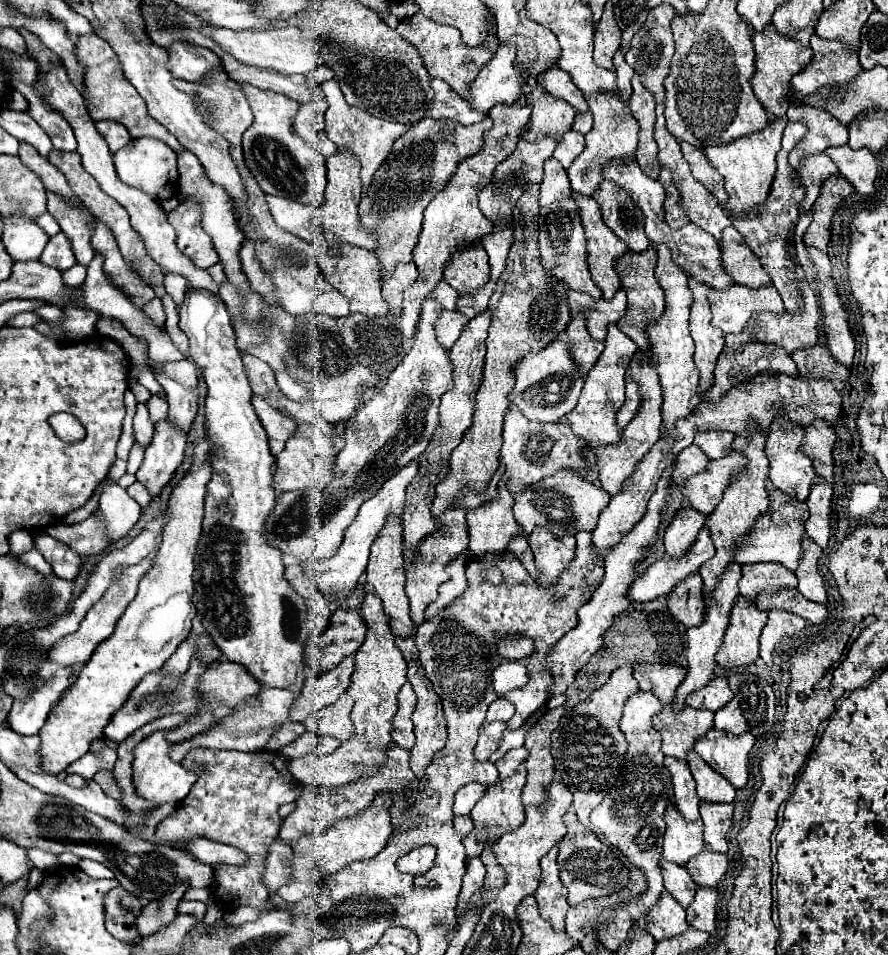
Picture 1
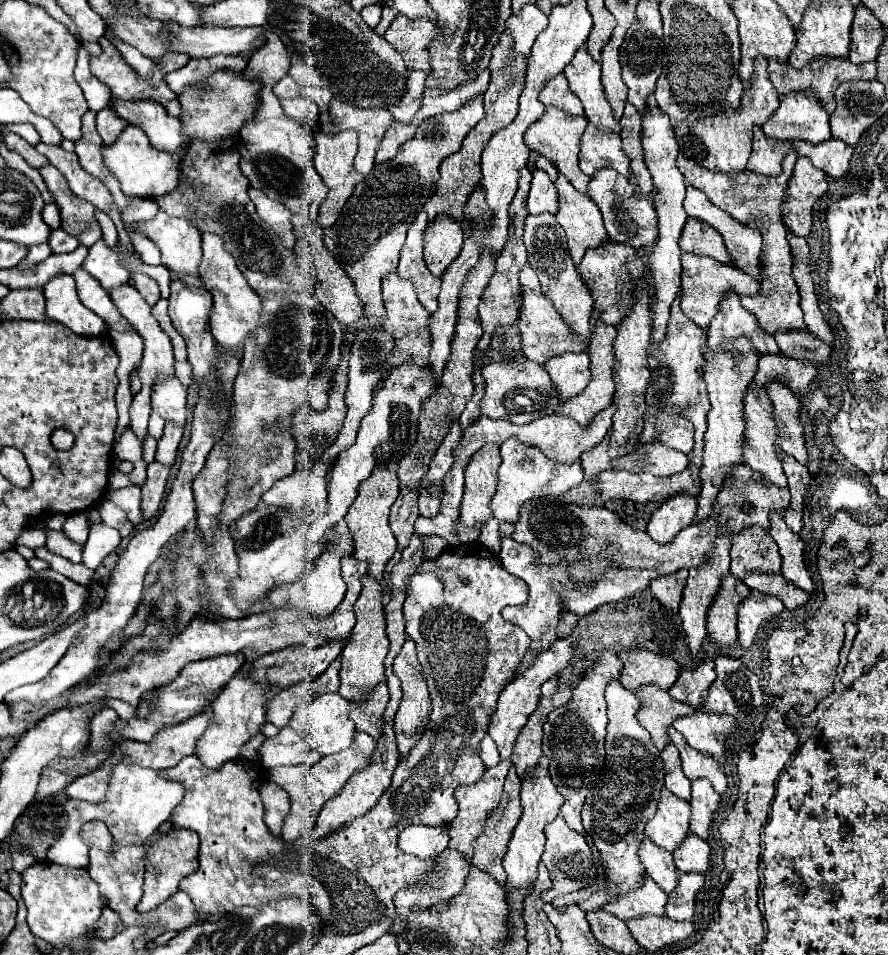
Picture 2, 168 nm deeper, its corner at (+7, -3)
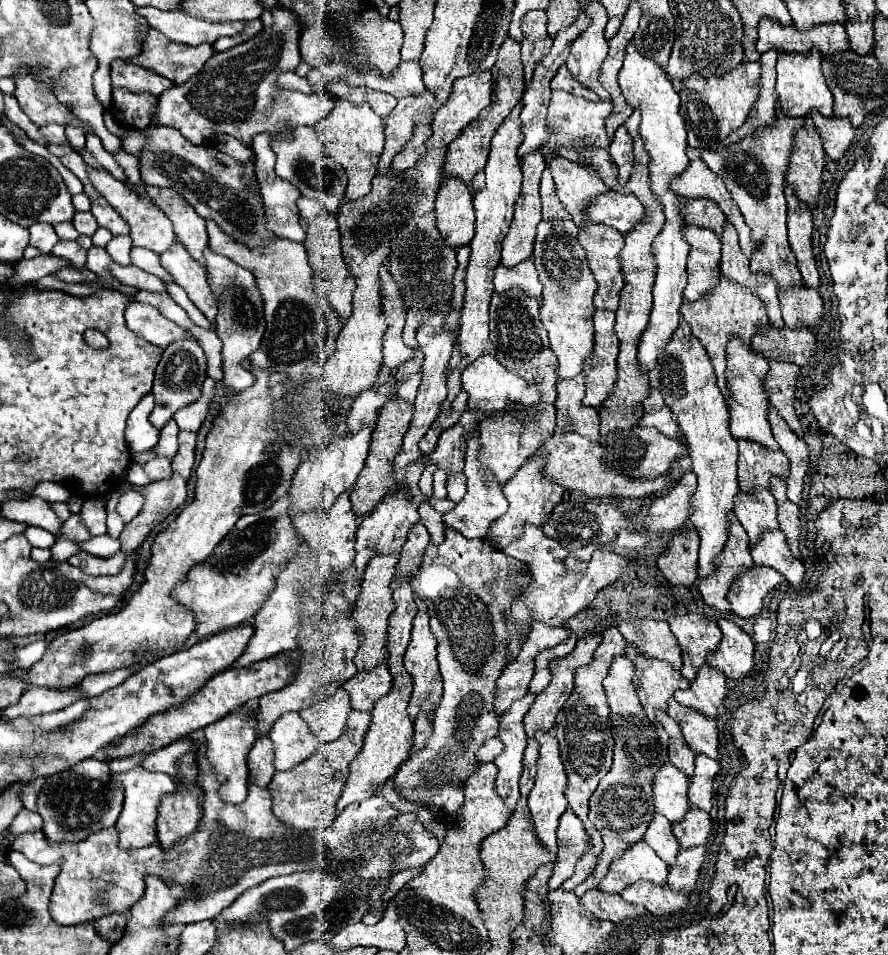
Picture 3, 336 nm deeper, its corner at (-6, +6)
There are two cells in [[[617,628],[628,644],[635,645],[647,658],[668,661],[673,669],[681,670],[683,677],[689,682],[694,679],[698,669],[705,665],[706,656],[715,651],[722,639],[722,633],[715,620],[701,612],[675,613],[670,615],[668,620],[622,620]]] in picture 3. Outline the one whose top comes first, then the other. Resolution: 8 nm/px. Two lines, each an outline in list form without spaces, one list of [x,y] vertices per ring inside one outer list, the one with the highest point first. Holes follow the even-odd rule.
[[[683,612],[675,613],[668,617],[670,630],[677,639],[678,646],[681,648],[683,664],[681,673],[685,679],[691,682],[698,669],[706,663],[706,656],[715,651],[715,647],[722,639],[722,633],[715,623],[715,620],[708,618],[705,613],[701,612]]]
[[[622,620],[617,628],[628,644],[635,645],[647,658],[668,661],[673,669],[681,670],[681,648],[667,620]]]

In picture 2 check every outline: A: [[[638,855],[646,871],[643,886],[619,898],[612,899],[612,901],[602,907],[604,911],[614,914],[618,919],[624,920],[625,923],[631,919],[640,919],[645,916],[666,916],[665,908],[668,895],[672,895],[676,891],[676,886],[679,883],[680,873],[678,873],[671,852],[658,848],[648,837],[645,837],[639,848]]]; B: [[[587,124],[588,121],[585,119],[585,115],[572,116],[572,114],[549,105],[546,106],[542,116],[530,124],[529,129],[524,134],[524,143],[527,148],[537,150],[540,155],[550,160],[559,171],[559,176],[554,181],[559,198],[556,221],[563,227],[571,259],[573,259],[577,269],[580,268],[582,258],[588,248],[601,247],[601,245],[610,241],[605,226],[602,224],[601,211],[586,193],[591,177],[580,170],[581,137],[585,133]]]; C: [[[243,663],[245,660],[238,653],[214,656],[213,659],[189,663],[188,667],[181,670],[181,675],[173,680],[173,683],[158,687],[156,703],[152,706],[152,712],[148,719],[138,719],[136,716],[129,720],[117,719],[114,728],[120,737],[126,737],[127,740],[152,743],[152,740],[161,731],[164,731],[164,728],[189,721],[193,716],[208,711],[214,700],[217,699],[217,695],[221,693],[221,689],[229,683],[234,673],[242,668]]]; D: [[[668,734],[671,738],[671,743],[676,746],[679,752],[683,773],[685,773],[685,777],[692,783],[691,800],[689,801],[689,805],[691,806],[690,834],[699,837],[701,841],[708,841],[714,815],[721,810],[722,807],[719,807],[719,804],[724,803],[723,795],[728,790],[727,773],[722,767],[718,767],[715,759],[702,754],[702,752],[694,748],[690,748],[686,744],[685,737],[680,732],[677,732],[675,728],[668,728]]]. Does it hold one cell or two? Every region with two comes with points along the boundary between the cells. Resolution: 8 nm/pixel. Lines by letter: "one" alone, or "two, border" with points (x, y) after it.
A: two, border (646, 875), (657, 884), (668, 894)
B: two, border (559, 175), (563, 175), (576, 189), (585, 193)
C: one
D: two, border (691, 782), (695, 779), (704, 778), (722, 796)

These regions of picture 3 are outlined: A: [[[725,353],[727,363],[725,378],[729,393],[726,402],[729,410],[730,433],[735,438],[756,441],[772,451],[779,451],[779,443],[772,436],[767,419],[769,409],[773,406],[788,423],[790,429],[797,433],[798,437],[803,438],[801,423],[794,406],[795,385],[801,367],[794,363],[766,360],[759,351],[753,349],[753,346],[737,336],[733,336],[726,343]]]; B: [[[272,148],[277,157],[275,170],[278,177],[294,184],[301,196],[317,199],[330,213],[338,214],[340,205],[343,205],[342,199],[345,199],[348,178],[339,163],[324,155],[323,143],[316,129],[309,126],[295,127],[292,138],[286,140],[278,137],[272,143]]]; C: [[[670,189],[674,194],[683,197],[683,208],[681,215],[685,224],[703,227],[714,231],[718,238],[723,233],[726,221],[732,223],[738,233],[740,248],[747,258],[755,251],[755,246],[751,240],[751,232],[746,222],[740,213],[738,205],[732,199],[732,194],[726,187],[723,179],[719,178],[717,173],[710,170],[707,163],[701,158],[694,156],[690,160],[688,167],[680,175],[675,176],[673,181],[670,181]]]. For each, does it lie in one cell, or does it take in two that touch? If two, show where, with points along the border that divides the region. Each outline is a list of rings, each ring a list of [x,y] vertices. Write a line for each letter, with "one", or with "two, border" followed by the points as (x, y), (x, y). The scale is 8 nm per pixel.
A: two, border (767, 360), (768, 369), (761, 380), (761, 386), (771, 405)
B: one
C: two, border (683, 198), (710, 198), (720, 207), (727, 220)

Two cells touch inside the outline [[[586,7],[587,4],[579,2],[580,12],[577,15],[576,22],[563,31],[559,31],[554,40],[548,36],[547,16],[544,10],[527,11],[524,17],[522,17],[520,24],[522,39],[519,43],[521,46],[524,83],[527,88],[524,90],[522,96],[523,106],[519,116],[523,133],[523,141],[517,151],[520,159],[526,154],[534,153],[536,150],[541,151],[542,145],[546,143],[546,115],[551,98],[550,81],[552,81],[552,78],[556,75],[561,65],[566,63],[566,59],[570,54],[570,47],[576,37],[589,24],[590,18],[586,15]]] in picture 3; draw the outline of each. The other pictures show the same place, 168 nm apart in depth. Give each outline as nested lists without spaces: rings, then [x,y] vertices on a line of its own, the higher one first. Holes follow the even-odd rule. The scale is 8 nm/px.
[[[579,2],[579,15],[577,15],[576,22],[567,27],[563,31],[559,31],[552,42],[552,47],[550,51],[542,58],[542,61],[538,62],[537,67],[534,70],[532,81],[530,86],[524,90],[522,100],[523,106],[521,109],[521,113],[519,119],[521,120],[521,130],[523,133],[523,141],[518,147],[517,154],[519,158],[523,157],[526,154],[534,153],[534,151],[541,151],[542,145],[546,143],[547,133],[546,133],[546,115],[547,115],[547,107],[550,104],[551,98],[551,87],[550,81],[558,69],[560,69],[561,65],[566,63],[566,59],[570,54],[570,47],[572,43],[575,41],[576,37],[580,34],[580,32],[587,27],[589,24],[590,18],[587,17],[585,9],[587,4],[583,2]]]
[[[544,10],[527,11],[522,17],[520,32],[524,83],[525,86],[530,86],[538,62],[547,55],[553,42],[547,33],[547,16]]]

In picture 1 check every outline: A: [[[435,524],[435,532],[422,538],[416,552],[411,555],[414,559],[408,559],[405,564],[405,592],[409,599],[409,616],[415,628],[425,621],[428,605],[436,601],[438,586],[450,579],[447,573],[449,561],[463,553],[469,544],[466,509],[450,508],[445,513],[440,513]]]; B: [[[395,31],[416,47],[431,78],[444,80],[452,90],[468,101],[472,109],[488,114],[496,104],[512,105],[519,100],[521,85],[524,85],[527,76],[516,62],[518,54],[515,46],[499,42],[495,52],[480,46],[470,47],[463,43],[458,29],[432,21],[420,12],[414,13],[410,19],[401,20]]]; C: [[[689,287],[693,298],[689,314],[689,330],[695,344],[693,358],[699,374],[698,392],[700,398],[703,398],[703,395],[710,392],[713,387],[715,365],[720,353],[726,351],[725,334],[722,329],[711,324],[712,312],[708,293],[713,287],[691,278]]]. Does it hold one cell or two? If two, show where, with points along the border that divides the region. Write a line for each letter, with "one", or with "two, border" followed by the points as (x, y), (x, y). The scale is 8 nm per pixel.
A: one
B: two, border (493, 52), (468, 85), (468, 96), (465, 98)
C: one

